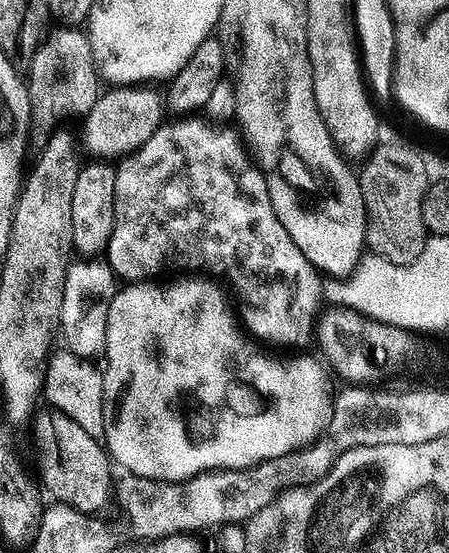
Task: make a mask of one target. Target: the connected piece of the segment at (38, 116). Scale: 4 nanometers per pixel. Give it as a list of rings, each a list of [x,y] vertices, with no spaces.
[[[62,26],[61,31],[56,29],[50,30],[46,34],[44,42],[37,48],[33,60],[29,64],[29,79],[27,75],[27,86],[29,88],[29,113],[31,116],[32,126],[42,137],[48,136],[54,129],[65,125],[68,119],[80,120],[88,115],[91,105],[95,105],[99,94],[99,76],[97,66],[93,63],[93,54],[89,44],[89,36],[84,30],[77,27]]]

